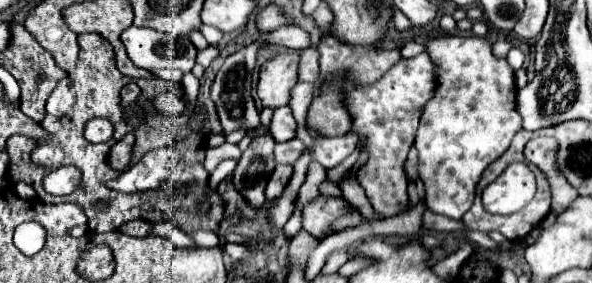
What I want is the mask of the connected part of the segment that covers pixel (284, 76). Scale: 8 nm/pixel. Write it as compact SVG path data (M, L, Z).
M299 52L277 54L259 68L257 96L265 108L289 106L291 90L299 82Z

